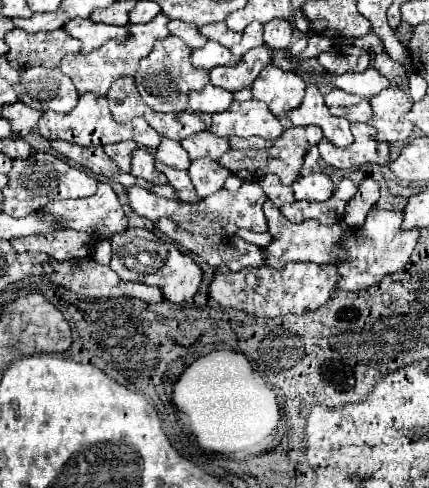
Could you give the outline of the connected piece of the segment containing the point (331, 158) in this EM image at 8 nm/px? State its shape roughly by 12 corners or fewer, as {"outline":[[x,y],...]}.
{"outline":[[352,124],[354,142],[334,148],[322,140],[320,156],[334,168],[390,166],[390,144],[370,124]]}

